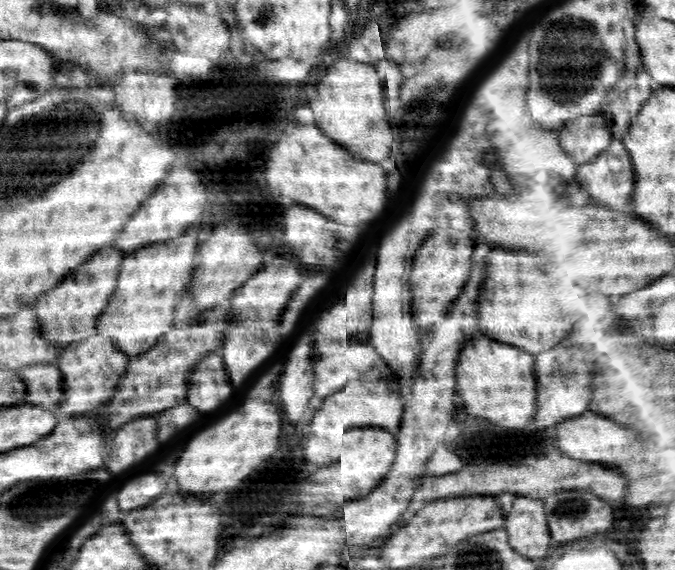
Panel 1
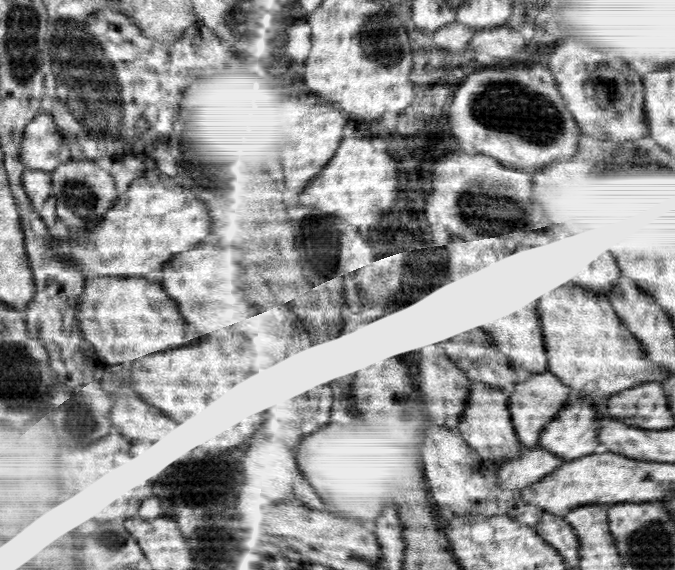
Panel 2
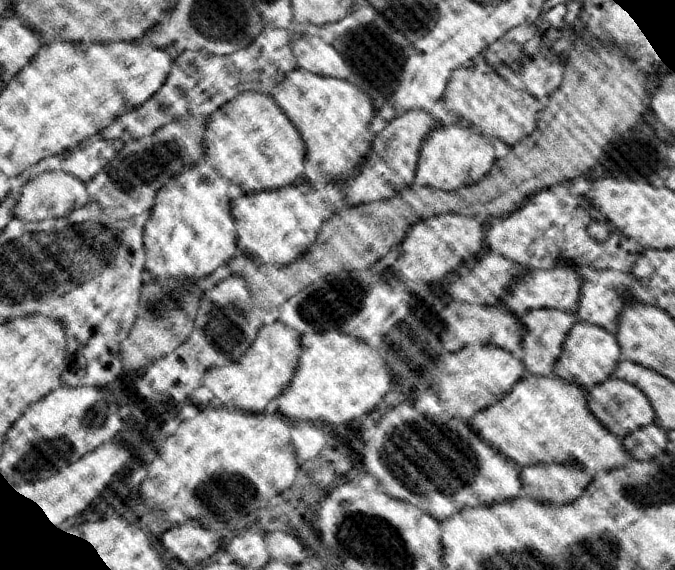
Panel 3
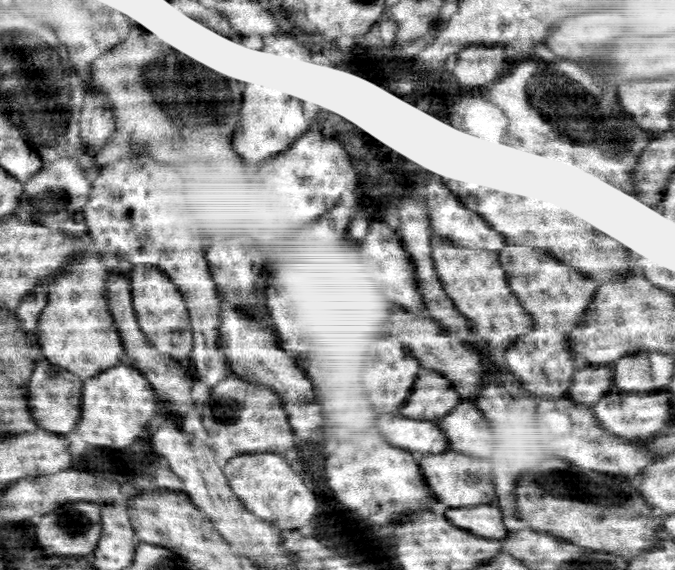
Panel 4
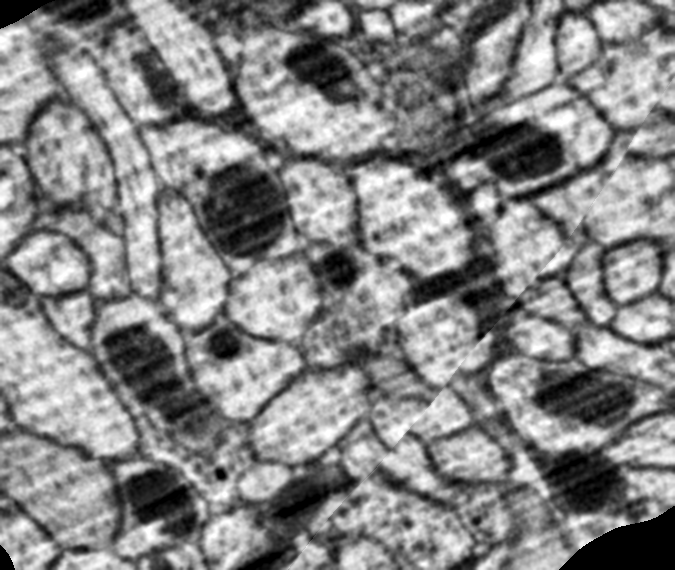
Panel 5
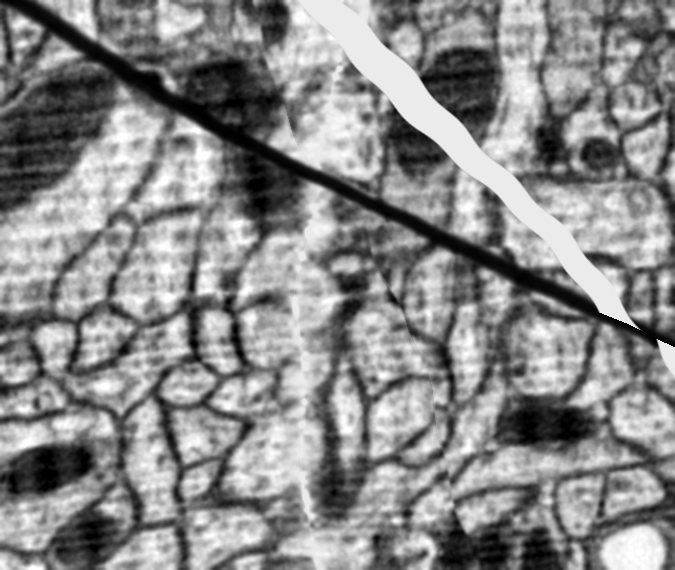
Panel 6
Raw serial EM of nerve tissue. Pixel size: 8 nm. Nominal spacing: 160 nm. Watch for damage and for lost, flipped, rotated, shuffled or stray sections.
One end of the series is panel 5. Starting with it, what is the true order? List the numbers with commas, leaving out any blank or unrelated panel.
5, 3, 2, 6, 1, 4

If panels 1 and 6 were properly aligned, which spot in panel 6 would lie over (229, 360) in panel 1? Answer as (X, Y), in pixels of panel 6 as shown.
(252, 323)

